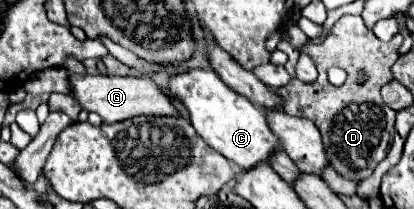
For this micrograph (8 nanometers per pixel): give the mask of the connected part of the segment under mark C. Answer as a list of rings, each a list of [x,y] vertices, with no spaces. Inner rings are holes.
[[[192,68],[170,74],[168,94],[184,104],[198,136],[240,168],[250,168],[252,164],[268,160],[274,150],[282,148],[278,138],[268,128],[264,110],[254,106],[242,94],[230,90],[214,70]]]

